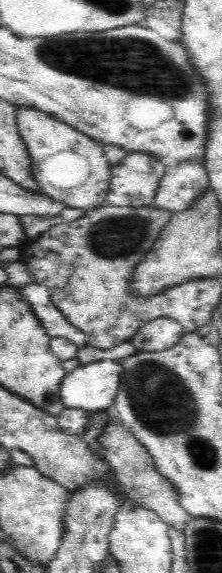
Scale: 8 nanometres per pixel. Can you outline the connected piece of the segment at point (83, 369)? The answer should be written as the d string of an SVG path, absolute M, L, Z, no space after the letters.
M116 360L79 366L63 382L63 401L69 407L94 413L109 410L115 402L123 372L127 371L125 363Z

